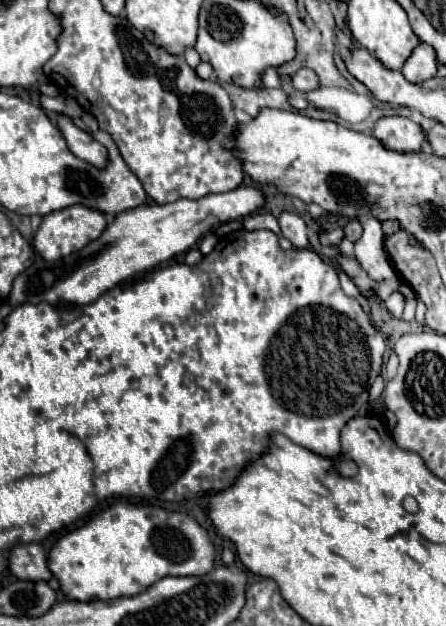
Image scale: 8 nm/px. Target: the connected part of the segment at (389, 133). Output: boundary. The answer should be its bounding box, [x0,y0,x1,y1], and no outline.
[373,117,427,153]

